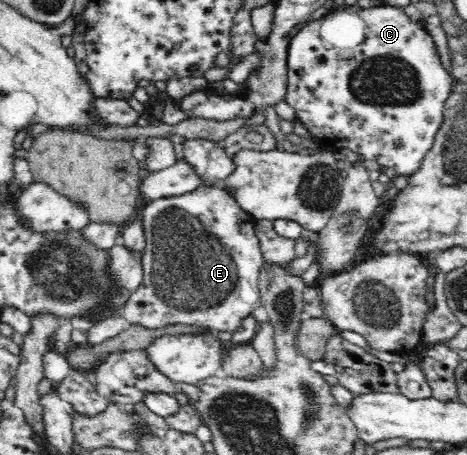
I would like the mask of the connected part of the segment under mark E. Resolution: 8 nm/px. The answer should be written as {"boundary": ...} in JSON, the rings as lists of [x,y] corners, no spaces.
{"boundary":[[[202,185],[194,192],[154,199],[140,210],[146,236],[142,250],[143,279],[122,306],[120,315],[130,324],[146,328],[183,323],[235,332],[243,319],[261,306],[257,280],[265,262],[259,249],[260,241],[254,233],[255,219],[242,210],[227,191],[214,185]]]}

